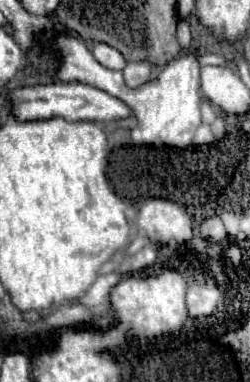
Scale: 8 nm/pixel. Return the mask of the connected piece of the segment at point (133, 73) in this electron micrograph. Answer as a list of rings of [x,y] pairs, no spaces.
[[[147,61],[141,63],[127,63],[127,67],[123,69],[123,77],[125,77],[125,85],[127,87],[139,87],[143,83],[149,81],[151,77],[151,65]]]

